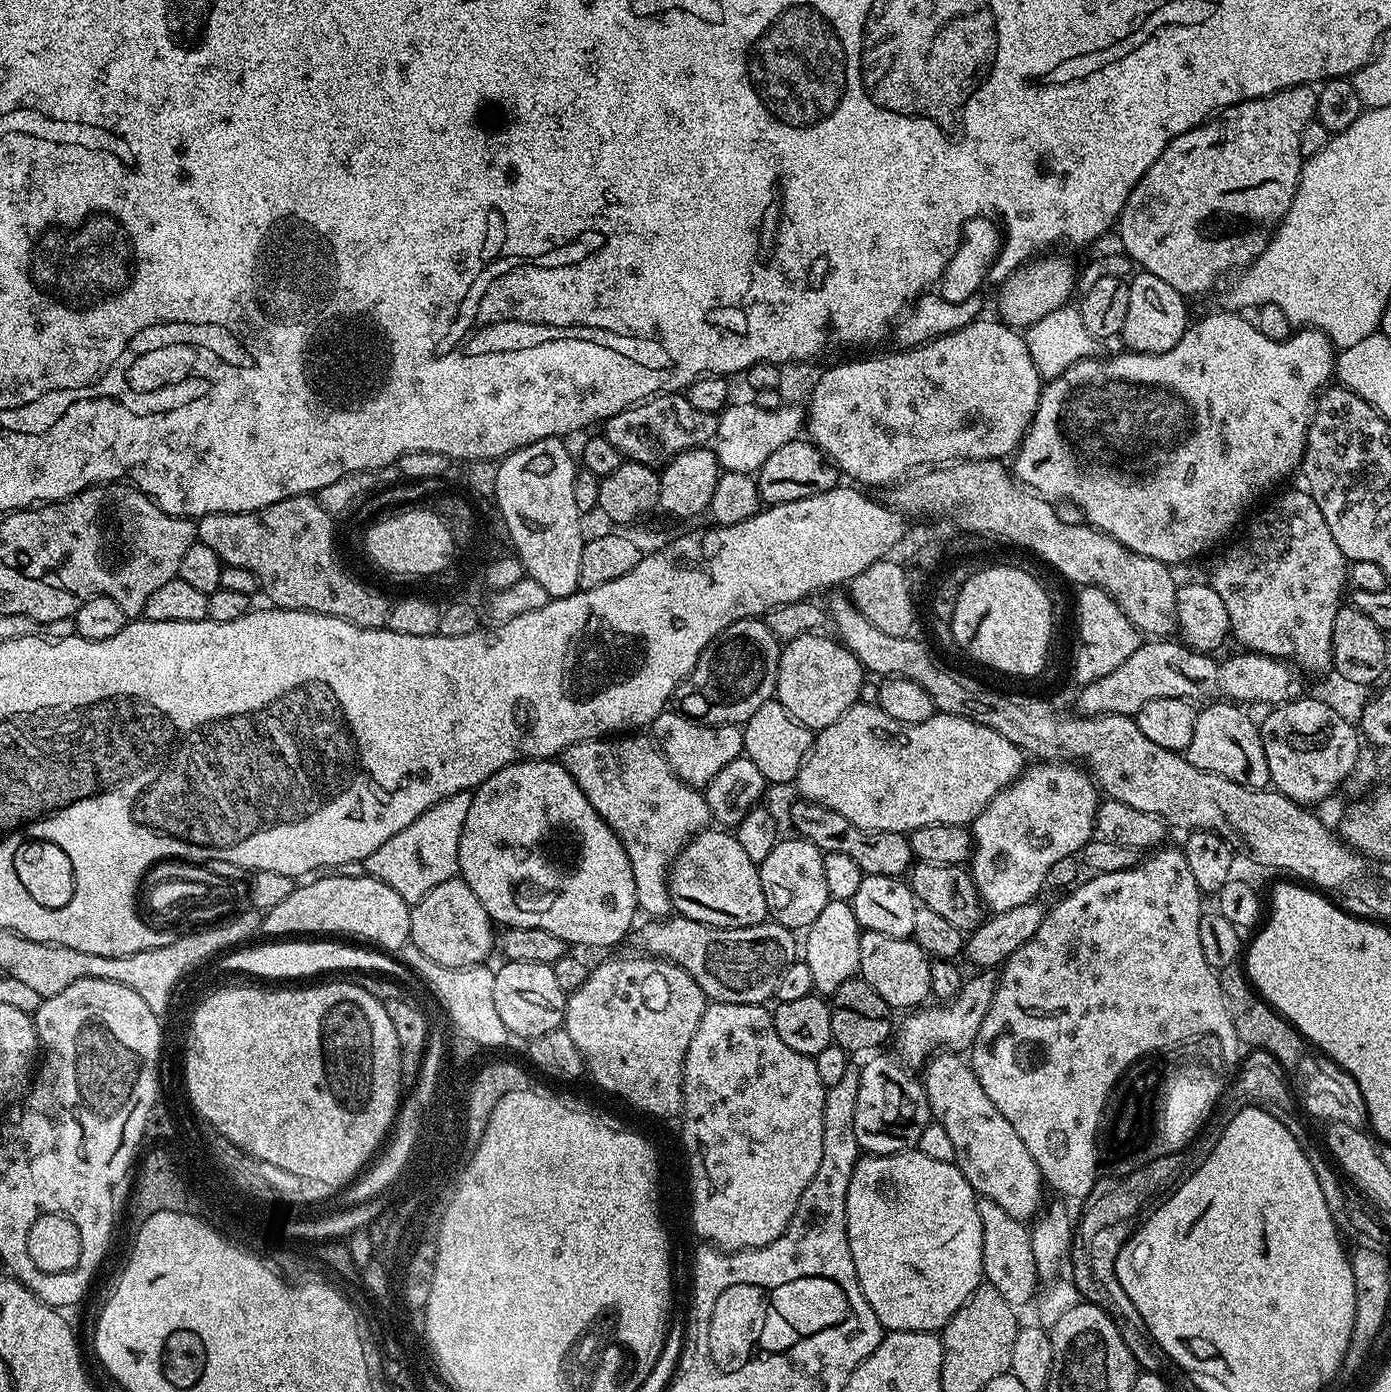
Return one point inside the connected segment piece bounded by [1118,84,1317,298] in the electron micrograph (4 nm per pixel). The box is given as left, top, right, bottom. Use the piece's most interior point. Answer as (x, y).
(1212, 202)

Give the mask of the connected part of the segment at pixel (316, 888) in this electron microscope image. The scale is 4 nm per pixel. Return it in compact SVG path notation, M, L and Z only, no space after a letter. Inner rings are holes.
M329 875L322 878L318 882L301 883L287 898L280 903L279 906L274 906L269 912L263 913L262 916L262 932L263 935L268 935L268 938L296 938L301 934L336 934L332 932L341 932L341 937L352 938L348 936L357 936L357 941L367 942L369 945L375 946L380 950L399 950L404 947L405 944L409 943L410 940L410 906L406 901L401 898L399 894L394 890L390 890L390 886L386 886L386 882L378 882L373 876L365 875L362 877L338 877Z

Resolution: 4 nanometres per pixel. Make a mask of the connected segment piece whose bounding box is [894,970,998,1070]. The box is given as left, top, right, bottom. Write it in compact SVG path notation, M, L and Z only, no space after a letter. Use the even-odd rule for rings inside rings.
M980 970L977 976L969 975L960 993L953 1000L947 1002L932 1002L909 1011L904 1021L899 1021L894 1032L895 1055L909 1069L916 1070L929 1058L941 1050L968 1050L972 1043L981 1035L980 1027L986 1014L992 1008L992 1000L996 996L998 976L992 970ZM964 1048L964 1049L960 1049ZM917 1067L917 1068L916 1068Z

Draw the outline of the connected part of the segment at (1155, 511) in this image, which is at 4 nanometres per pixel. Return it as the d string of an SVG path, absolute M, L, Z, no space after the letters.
M1232 310L1223 311L1212 312L1197 324L1196 321L1189 323L1179 342L1161 356L1124 350L1121 356L1112 356L1109 360L1093 358L1079 361L1070 365L1060 377L1047 381L1040 389L1040 401L1032 426L1014 453L1015 479L1049 502L1073 500L1084 511L1083 519L1092 527L1122 542L1122 546L1169 566L1184 564L1210 551L1215 544L1223 545L1233 535L1231 532L1235 530L1236 523L1247 514L1248 507L1263 492L1271 493L1271 488L1279 480L1286 479L1295 468L1297 471L1301 467L1318 397L1329 387L1334 376L1334 345L1324 332L1306 328L1293 331L1287 340L1271 340L1257 330L1251 319L1243 320L1240 317L1243 315Z

